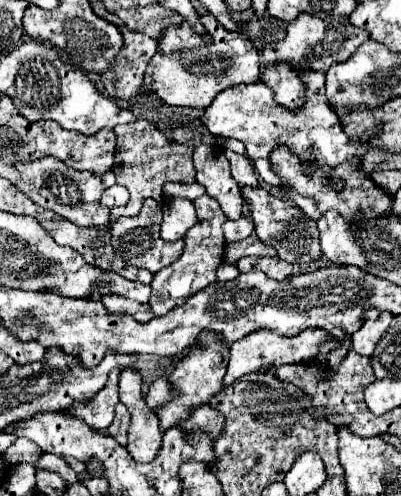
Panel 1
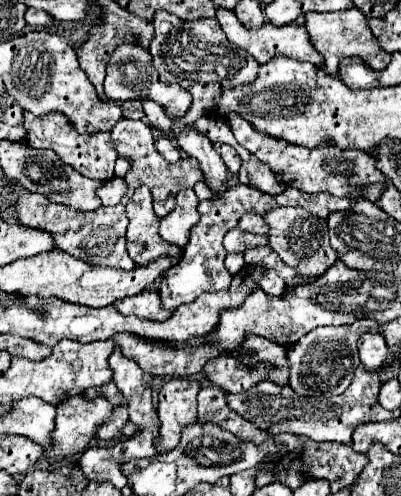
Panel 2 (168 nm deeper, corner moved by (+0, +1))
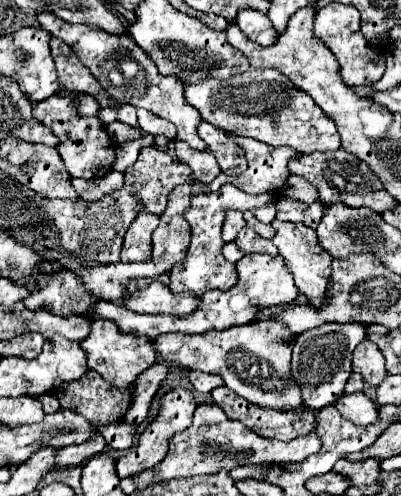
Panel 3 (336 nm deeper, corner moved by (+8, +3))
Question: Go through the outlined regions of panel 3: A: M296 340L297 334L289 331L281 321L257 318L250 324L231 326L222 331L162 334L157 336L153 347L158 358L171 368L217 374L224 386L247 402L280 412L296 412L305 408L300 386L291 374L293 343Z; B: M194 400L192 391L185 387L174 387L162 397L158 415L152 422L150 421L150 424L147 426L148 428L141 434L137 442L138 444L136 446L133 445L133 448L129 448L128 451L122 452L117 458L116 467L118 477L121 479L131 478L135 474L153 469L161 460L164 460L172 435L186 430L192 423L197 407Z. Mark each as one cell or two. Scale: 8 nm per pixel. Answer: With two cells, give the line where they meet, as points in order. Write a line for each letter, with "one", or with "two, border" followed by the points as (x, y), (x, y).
A: one
B: one

